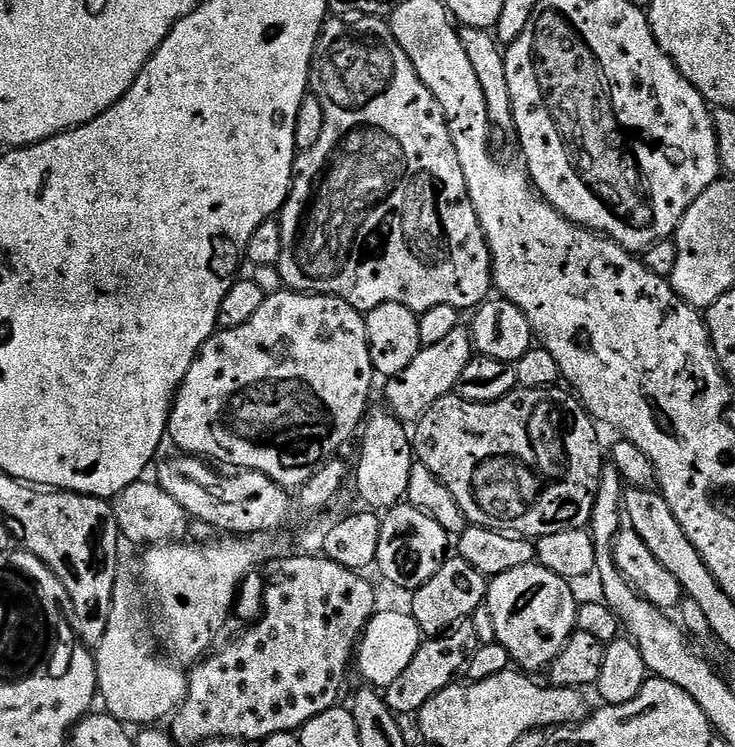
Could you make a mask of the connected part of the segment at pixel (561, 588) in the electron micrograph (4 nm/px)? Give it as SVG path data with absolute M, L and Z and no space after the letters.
M533 562L526 566L518 566L514 570L506 570L506 574L498 574L491 577L486 597L486 612L492 619L492 632L495 643L506 646L509 661L516 660L521 669L528 674L536 674L536 671L547 669L552 660L566 646L566 642L577 631L576 610L578 599L572 593L573 585L563 580L558 574L546 570L539 562Z

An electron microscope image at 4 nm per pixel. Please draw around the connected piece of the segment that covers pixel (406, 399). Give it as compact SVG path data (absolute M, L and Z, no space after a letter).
M461 326L450 330L442 342L434 342L434 346L421 347L420 353L402 370L402 374L387 377L384 383L384 400L387 411L397 416L405 425L415 425L422 419L426 410L444 396L455 393L458 378L462 378L462 370L474 359L472 333Z

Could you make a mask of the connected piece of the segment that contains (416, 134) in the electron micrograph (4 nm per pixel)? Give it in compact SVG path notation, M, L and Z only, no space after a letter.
M357 16L355 18L332 18L320 30L320 37L312 55L312 75L310 92L322 102L324 125L322 134L310 150L300 152L292 177L292 189L288 200L278 213L278 223L282 234L282 250L278 271L284 279L283 287L293 292L307 292L321 296L337 296L354 306L361 314L374 311L383 304L401 304L417 314L434 306L454 306L461 310L475 310L489 299L493 291L492 256L488 253L488 239L480 225L478 214L468 197L466 178L462 174L462 162L454 150L448 123L439 102L418 78L406 50L398 46L392 33L392 25L378 16Z

